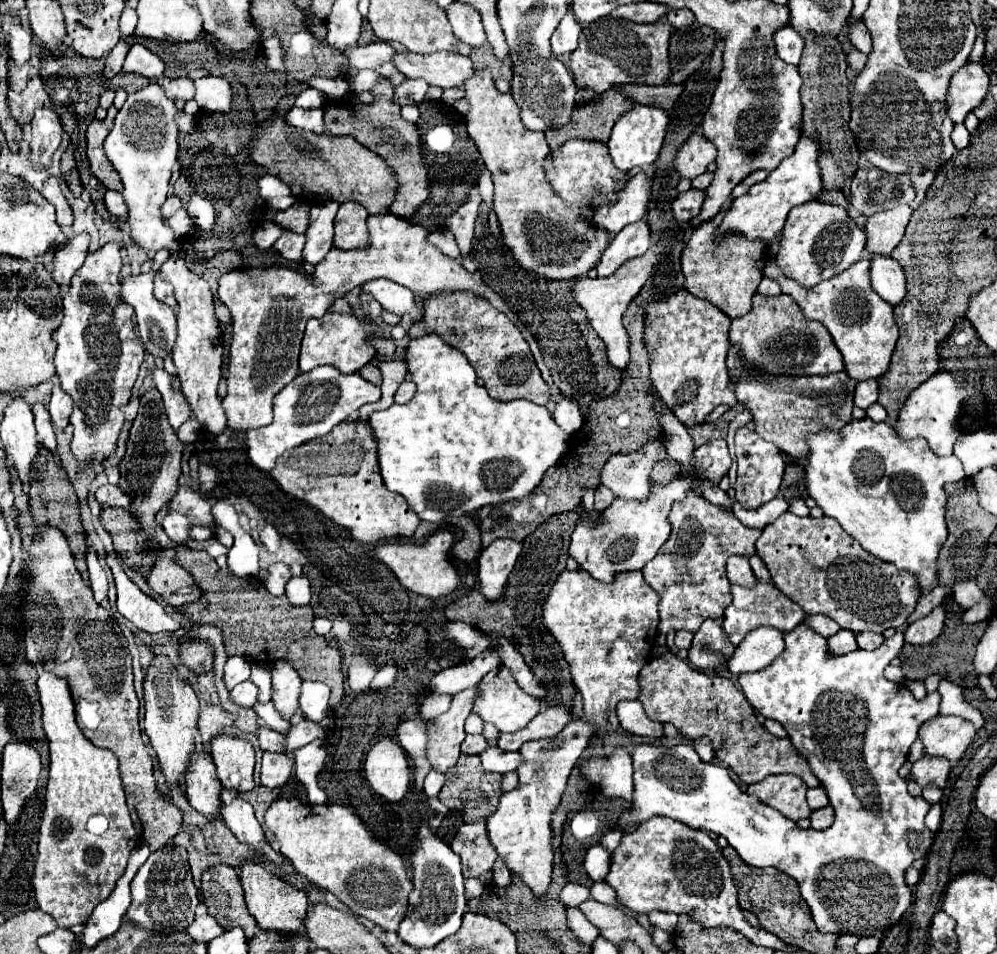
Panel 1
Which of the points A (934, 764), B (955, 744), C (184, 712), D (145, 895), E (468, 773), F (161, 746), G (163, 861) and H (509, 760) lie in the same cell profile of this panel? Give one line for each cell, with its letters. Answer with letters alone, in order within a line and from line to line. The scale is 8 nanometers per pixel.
A
B
C F
D G
E
H

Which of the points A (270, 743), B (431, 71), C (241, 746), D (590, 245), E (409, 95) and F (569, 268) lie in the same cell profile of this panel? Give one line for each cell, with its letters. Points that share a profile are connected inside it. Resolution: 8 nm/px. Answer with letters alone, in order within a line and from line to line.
A
B
C
D F
E

